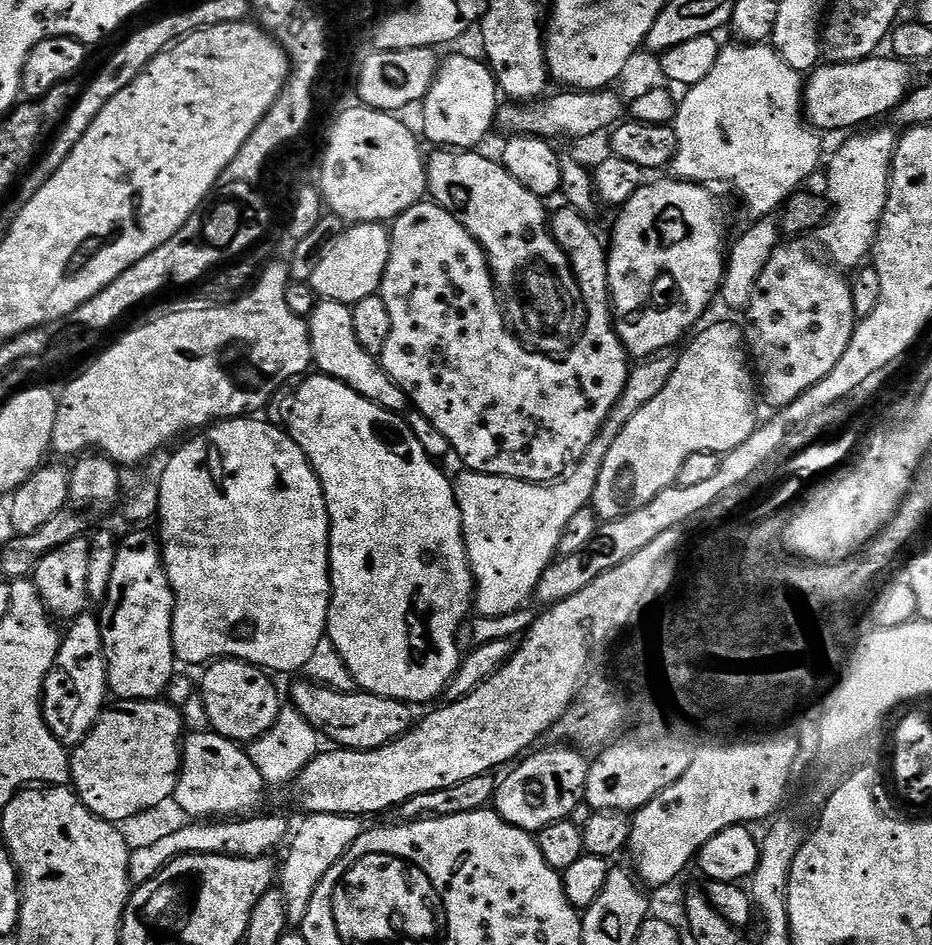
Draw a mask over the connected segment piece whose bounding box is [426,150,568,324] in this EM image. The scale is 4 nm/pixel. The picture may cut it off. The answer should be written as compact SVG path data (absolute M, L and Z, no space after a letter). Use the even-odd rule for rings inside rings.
M436 150L433 156L429 155L426 160L428 169L427 195L440 208L445 208L450 215L458 218L462 226L472 237L480 243L484 253L488 255L488 269L492 272L492 280L496 283L496 297L500 300L500 307L504 309L504 318L508 322L522 324L516 316L518 308L512 300L512 276L514 272L530 258L540 256L546 262L550 262L554 268L560 266L560 270L566 268L568 258L562 258L562 246L552 236L549 209L544 209L545 201L539 196L530 194L518 178L514 178L506 171L499 159L487 160L480 150Z

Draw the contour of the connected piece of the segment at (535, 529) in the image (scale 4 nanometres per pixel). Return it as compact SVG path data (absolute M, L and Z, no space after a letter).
M660 354L655 358L641 360L629 371L628 381L614 406L614 410L608 415L608 421L602 426L600 435L594 438L590 450L571 469L570 474L563 478L553 480L550 484L531 484L518 478L506 478L505 476L487 476L477 472L461 471L460 477L455 477L454 487L456 501L462 514L462 526L464 527L464 545L468 551L468 564L472 568L474 581L474 608L484 616L508 616L516 612L528 599L532 600L536 587L543 572L557 559L562 530L570 523L570 518L578 514L578 510L589 507L592 495L598 486L598 474L602 470L602 462L606 458L606 450L618 438L622 426L646 406L646 402L658 398L662 394L662 386L670 382L670 374L676 365L676 356L672 354Z

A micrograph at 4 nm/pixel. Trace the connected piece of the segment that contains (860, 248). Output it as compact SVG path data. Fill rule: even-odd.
M891 127L875 128L849 135L852 137L833 154L828 164L826 199L830 215L819 229L818 237L828 251L827 259L841 269L859 269L867 261L864 260L867 256L869 259L876 243L876 232L880 229L880 219L886 210L888 182L892 179L892 155L896 153L898 136Z

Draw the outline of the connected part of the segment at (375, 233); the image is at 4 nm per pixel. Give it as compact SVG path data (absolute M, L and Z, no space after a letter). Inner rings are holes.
M353 224L345 229L341 236L340 233L333 235L310 283L320 300L333 300L351 306L362 302L362 298L379 293L392 242L389 229L384 224Z

